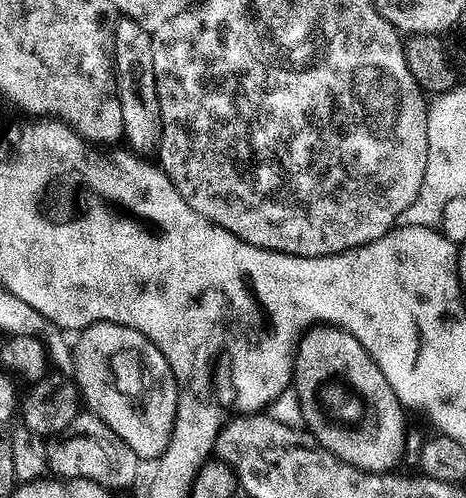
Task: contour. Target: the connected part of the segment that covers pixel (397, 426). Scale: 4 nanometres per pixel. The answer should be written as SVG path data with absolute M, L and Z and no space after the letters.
M328 325L312 328L295 352L292 386L299 393L299 405L303 405L303 424L320 446L326 447L335 457L347 461L347 465L355 465L364 471L389 473L396 468L393 466L400 461L405 451L407 411L401 406L399 397L395 397L395 389L387 385L387 377L383 377L379 365L375 365L367 349L363 349L363 345L359 345L351 333Z

